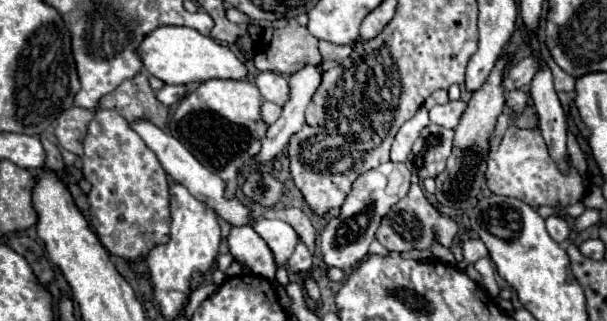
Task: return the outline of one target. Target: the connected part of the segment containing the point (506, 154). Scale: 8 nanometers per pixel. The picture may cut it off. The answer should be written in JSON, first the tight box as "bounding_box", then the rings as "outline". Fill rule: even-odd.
{"bounding_box":[486,126,584,208],"outline":[[[510,126],[498,150],[488,154],[486,182],[490,192],[524,200],[532,208],[538,208],[542,204],[572,206],[584,196],[584,186],[578,172],[572,170],[570,174],[562,174],[556,168],[556,162],[550,158],[540,130],[520,130],[516,126]]]}

